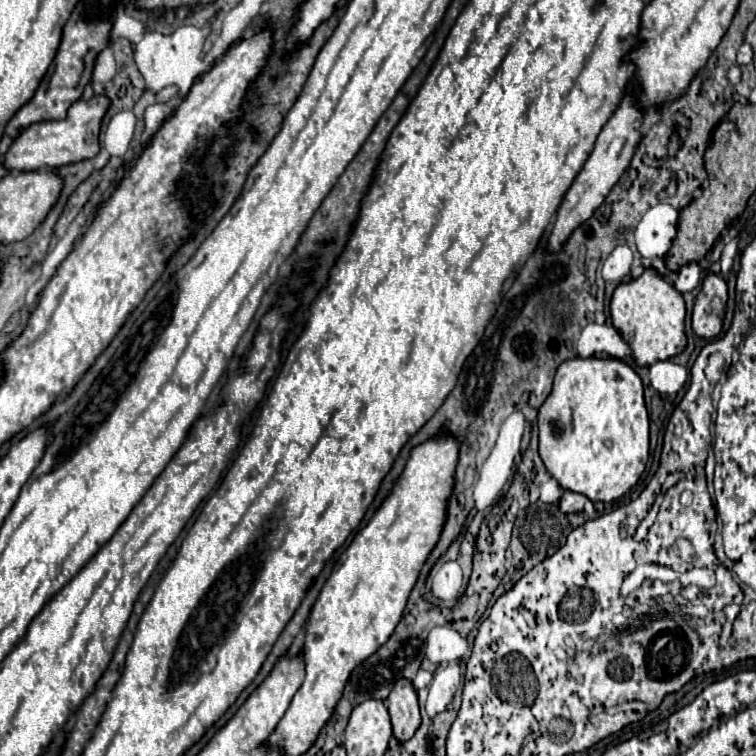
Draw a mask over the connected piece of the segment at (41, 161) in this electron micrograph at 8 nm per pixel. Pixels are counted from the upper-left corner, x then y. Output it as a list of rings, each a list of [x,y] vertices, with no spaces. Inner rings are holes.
[[[92,96],[88,102],[74,102],[68,108],[68,114],[64,120],[52,120],[52,122],[38,122],[28,128],[24,128],[18,138],[14,138],[12,146],[4,154],[4,168],[8,172],[30,172],[30,170],[54,170],[66,164],[74,164],[86,158],[94,158],[100,150],[98,134],[100,134],[100,122],[110,106],[110,100],[106,96]]]

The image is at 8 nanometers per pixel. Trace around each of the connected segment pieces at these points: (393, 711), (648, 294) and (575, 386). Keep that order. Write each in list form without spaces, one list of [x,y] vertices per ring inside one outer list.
[[[398,680],[390,690],[386,704],[392,722],[392,734],[398,738],[398,742],[410,740],[420,724],[420,706],[412,682]]]
[[[652,268],[644,270],[640,278],[616,286],[610,300],[610,318],[612,326],[630,346],[638,366],[650,366],[658,360],[668,360],[686,348],[684,298],[672,284],[664,282]]]
[[[574,358],[558,366],[554,386],[538,410],[538,448],[548,474],[560,488],[584,494],[592,502],[612,502],[626,494],[648,462],[648,412],[640,376],[622,360]]]

